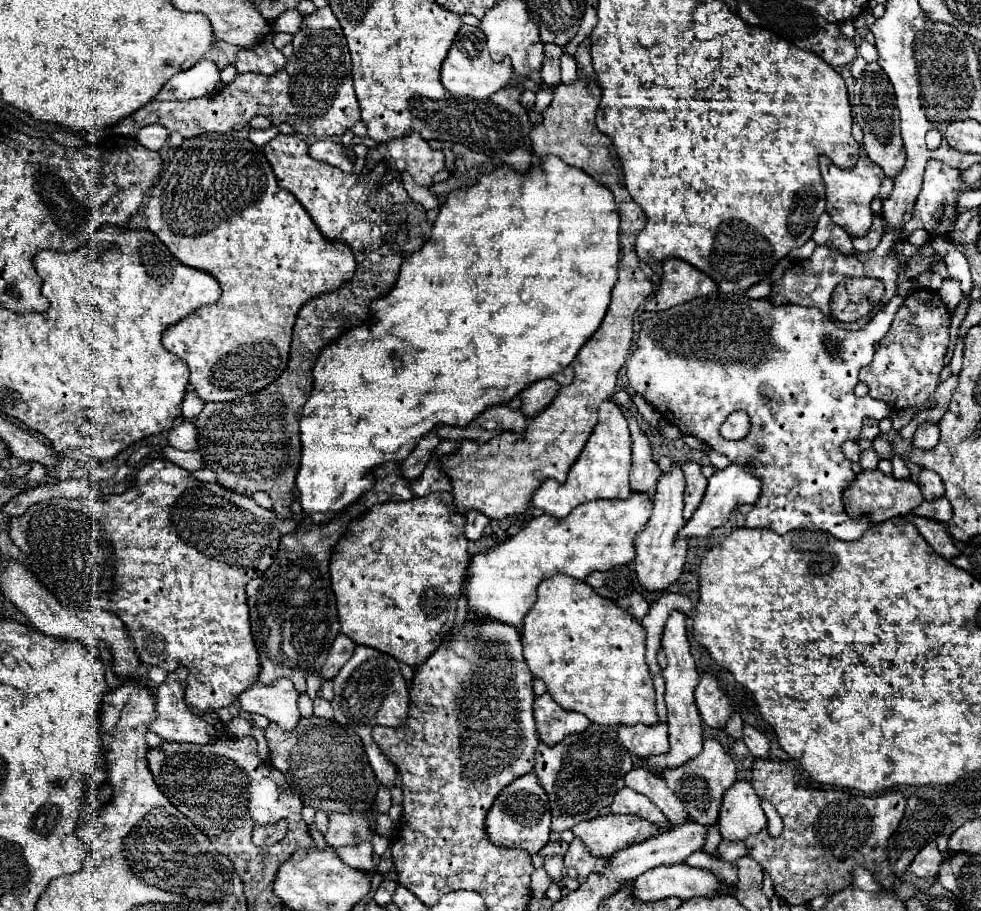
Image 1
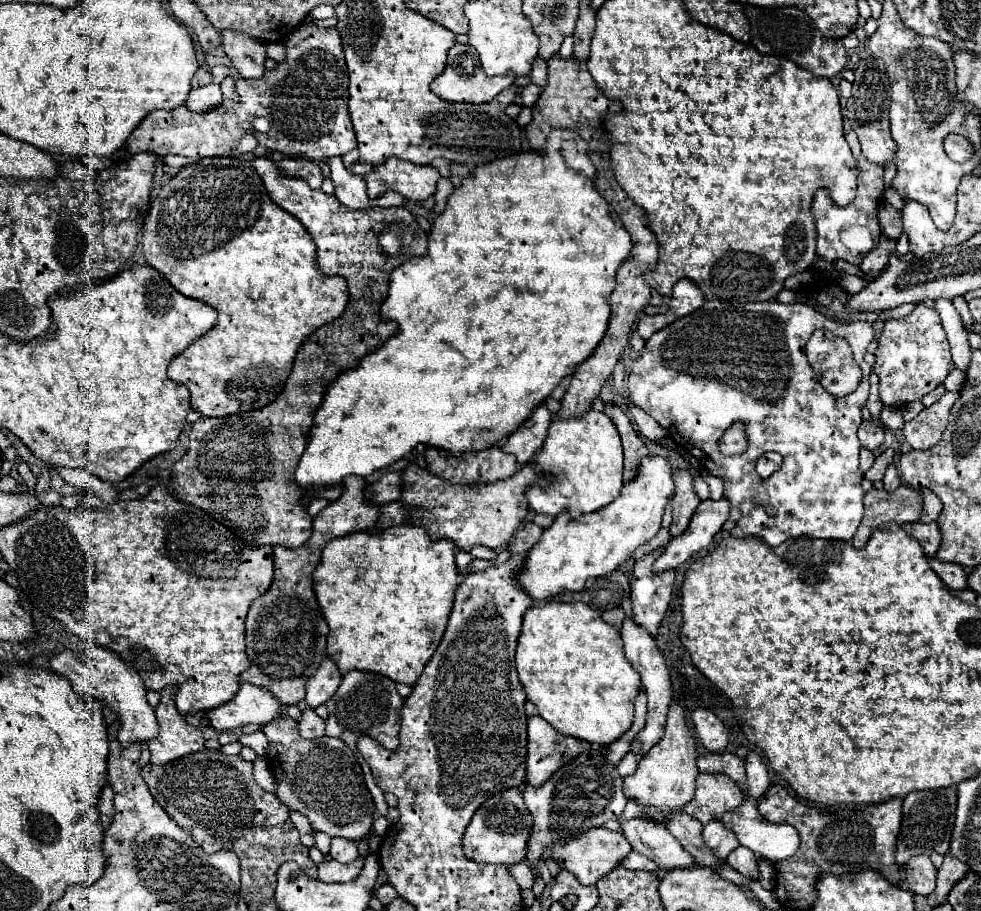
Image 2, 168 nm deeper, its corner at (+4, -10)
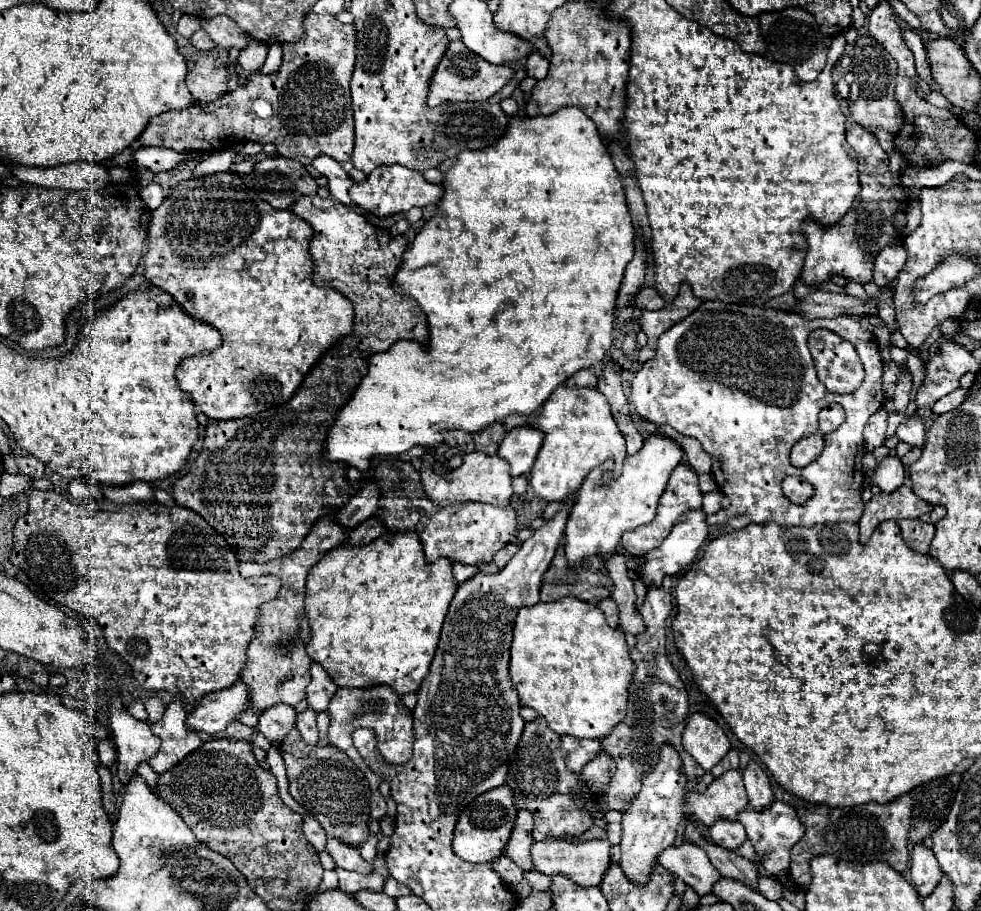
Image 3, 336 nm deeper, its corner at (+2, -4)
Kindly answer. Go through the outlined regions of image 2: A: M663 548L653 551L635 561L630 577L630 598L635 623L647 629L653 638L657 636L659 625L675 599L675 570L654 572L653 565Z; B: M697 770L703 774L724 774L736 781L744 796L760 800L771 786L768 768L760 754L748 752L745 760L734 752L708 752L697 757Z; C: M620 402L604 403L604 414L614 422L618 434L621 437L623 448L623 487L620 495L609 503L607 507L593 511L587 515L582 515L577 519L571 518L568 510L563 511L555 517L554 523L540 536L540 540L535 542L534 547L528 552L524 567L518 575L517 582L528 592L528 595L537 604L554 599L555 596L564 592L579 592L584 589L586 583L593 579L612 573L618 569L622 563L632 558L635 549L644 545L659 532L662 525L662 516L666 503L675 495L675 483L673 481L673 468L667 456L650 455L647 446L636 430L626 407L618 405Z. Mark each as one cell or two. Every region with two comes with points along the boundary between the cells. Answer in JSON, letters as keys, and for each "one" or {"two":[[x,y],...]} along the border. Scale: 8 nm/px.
{"A":"one","B":{"two":[[745,760],[744,785],[747,795]]},"C":{"two":[[648,454],[639,461],[632,477],[623,482]]}}

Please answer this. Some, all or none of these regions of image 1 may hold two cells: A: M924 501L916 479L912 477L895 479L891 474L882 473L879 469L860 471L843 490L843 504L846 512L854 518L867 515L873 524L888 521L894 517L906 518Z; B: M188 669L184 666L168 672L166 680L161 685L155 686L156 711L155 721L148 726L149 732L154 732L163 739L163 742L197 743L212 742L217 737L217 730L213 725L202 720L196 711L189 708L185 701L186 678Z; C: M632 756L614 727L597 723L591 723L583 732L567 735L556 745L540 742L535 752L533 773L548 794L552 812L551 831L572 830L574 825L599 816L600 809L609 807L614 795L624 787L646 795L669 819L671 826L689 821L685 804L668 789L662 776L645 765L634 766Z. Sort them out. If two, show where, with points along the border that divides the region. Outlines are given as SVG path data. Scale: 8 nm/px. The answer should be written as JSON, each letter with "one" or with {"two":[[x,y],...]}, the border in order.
{"A":"one","B":"one","C":{"two":[[635,766],[623,775],[625,786]]}}

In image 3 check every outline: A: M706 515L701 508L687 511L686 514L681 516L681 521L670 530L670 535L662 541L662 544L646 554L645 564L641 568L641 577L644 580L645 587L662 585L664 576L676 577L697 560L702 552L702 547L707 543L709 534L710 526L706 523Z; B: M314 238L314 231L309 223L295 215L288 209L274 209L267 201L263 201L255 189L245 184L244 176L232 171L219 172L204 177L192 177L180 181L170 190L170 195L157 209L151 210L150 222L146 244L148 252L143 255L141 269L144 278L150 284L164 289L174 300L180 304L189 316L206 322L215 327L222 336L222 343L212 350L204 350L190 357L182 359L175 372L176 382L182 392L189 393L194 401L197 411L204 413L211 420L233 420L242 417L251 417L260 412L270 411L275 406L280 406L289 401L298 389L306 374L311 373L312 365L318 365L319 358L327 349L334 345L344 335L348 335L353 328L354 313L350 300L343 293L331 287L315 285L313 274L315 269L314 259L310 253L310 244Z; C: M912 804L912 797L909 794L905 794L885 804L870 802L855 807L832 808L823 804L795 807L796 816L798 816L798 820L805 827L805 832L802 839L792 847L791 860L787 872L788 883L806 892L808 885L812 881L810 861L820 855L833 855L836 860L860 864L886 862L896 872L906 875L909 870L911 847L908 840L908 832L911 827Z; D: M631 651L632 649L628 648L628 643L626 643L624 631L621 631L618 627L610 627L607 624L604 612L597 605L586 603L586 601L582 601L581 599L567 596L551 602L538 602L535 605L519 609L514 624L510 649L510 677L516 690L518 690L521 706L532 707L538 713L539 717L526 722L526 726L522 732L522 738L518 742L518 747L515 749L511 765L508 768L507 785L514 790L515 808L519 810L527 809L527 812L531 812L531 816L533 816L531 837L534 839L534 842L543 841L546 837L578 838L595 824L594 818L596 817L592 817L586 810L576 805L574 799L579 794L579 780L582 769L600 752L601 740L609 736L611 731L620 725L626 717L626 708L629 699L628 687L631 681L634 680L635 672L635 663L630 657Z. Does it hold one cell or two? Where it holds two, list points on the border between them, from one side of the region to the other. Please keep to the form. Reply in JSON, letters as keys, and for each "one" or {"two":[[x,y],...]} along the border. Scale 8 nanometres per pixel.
{"A":"one","B":"one","C":"one","D":{"two":[[539,716],[559,734],[598,738],[600,740]]}}

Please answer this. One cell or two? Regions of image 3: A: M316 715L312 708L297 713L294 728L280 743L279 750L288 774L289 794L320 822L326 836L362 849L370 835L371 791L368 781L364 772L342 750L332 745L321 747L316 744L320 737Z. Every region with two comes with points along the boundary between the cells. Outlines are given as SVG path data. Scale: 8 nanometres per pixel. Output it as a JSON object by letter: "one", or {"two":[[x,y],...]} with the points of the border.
{"A":{"two":[[295,725],[304,741],[315,744]]}}

